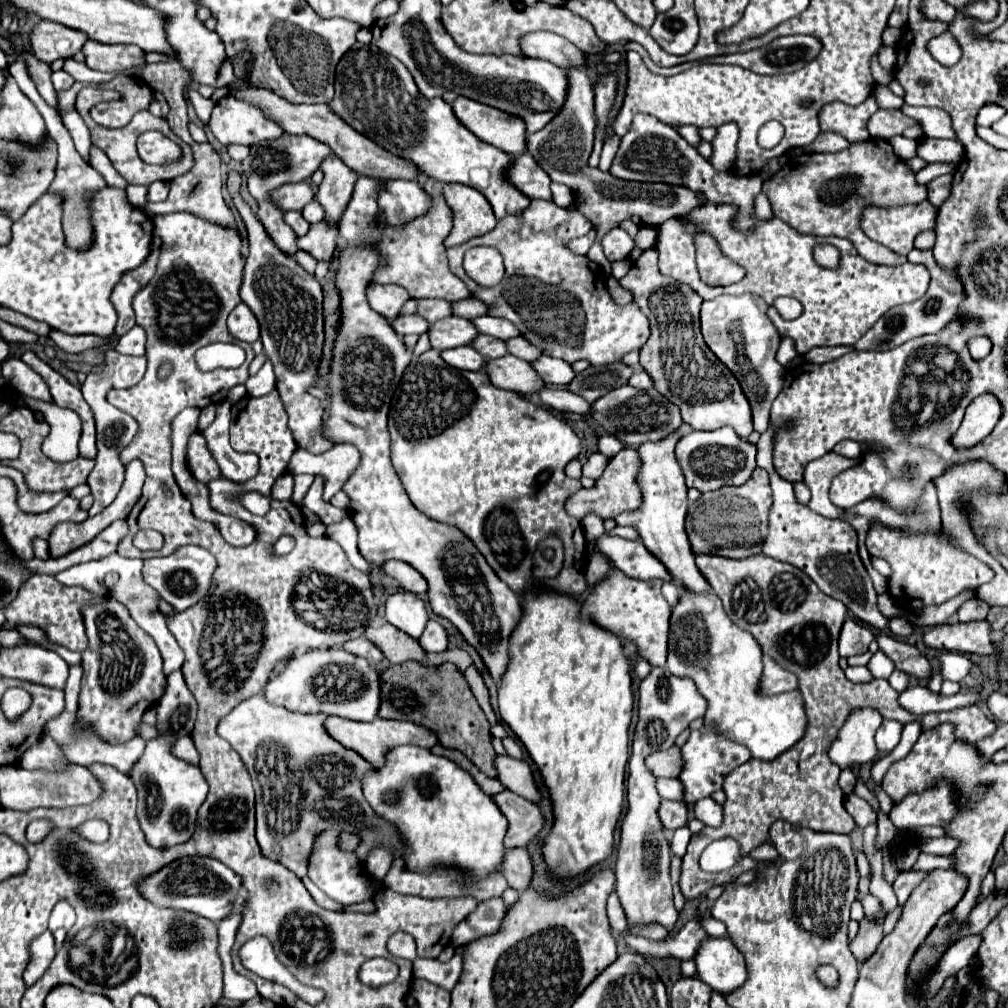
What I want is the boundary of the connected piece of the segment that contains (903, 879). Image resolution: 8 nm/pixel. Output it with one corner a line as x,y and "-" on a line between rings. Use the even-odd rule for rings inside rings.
911,870
911,872
899,872
897,880
893,882
893,890
897,894
899,904
905,904
905,900
909,898
909,894
917,888
917,884
921,884
921,880
925,880
929,876
929,872
921,872
921,870

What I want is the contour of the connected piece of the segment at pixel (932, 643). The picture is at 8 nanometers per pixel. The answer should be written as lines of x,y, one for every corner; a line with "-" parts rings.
965,622
965,624
941,624
927,630
927,646
943,652
961,652
961,654
993,654
993,644
989,640
989,624

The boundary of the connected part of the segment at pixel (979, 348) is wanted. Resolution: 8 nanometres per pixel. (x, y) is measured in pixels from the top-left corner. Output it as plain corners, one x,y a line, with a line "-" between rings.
973,336
969,338
967,348
975,360
981,360
987,356
987,352
991,352
991,340
987,336

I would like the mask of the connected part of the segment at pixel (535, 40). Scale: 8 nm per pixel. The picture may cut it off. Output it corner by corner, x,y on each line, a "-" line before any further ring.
533,32
519,38
521,52
531,58
549,60
561,68
573,66
573,64
585,64
583,52
569,44
569,40
553,34
553,32

